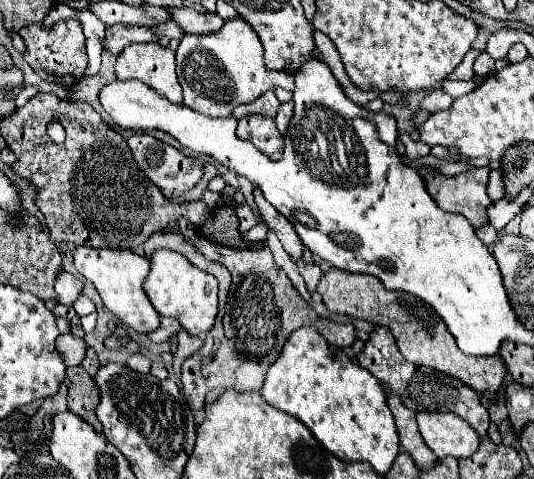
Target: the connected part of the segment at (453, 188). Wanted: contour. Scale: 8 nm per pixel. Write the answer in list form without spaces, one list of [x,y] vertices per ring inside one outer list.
[[[422,167],[420,169],[422,179],[426,179],[426,191],[438,203],[438,207],[442,207],[444,211],[464,215],[472,223],[472,227],[480,227],[482,223],[488,221],[488,217],[486,217],[486,207],[490,205],[490,199],[486,195],[488,173],[490,173],[490,167],[474,167],[474,169],[468,169],[460,175],[456,175],[456,177],[444,177],[442,173],[434,171],[432,167]]]

